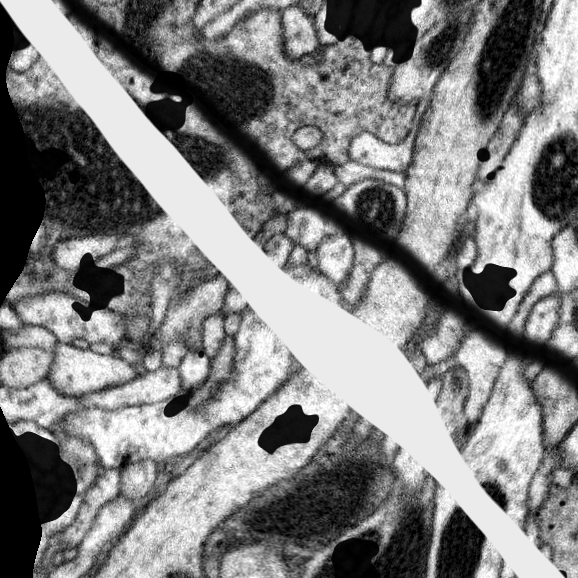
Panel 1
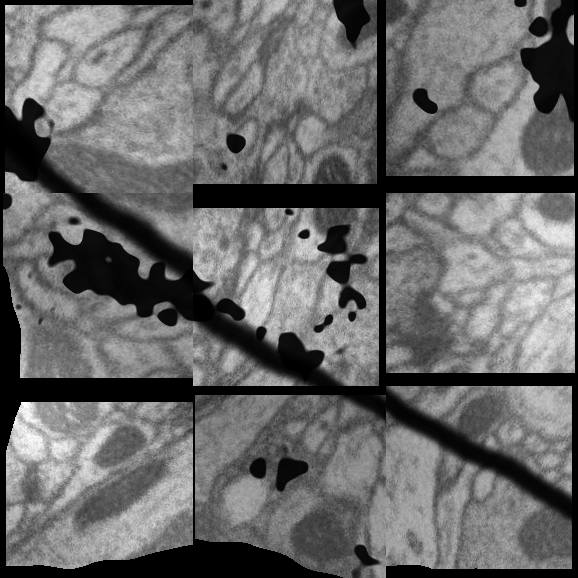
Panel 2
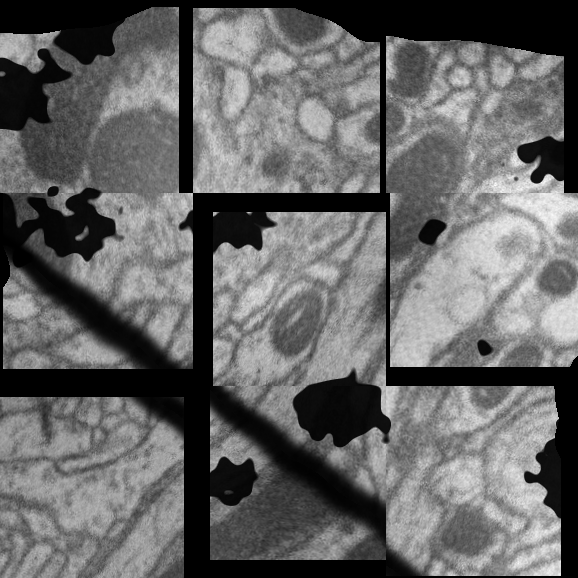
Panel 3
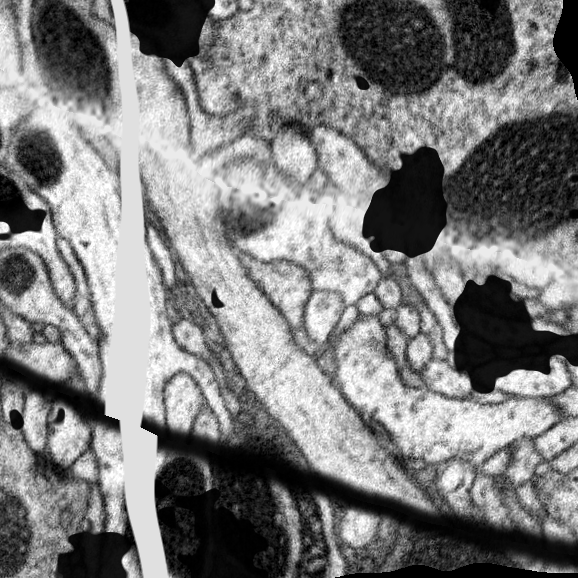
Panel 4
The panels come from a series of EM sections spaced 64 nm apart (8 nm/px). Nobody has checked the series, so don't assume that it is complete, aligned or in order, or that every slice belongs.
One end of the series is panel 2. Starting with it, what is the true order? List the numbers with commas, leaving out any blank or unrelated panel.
2, 1, 4, 3

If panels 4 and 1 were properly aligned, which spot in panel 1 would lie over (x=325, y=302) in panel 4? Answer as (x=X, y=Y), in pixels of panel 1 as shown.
(x=337, y=251)

